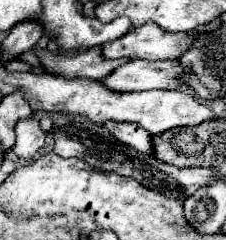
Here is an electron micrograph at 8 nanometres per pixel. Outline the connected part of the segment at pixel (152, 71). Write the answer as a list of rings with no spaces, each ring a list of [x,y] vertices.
[[[134,59],[114,69],[102,85],[114,93],[146,91],[146,89],[176,89],[182,85],[182,67],[178,61],[146,61]]]

